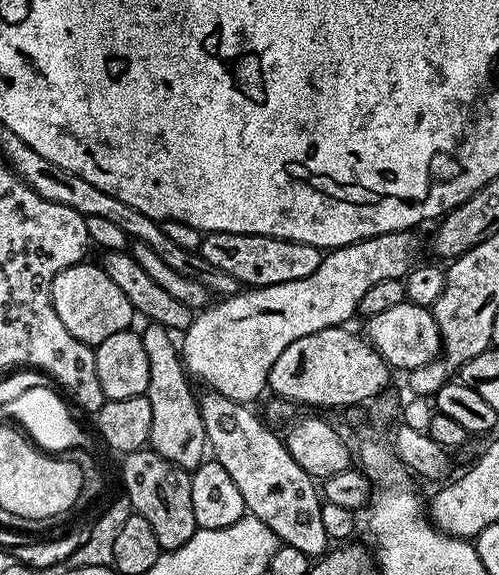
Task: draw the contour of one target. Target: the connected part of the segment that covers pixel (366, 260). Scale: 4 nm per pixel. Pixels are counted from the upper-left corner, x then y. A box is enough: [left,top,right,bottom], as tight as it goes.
[182,230,420,405]

